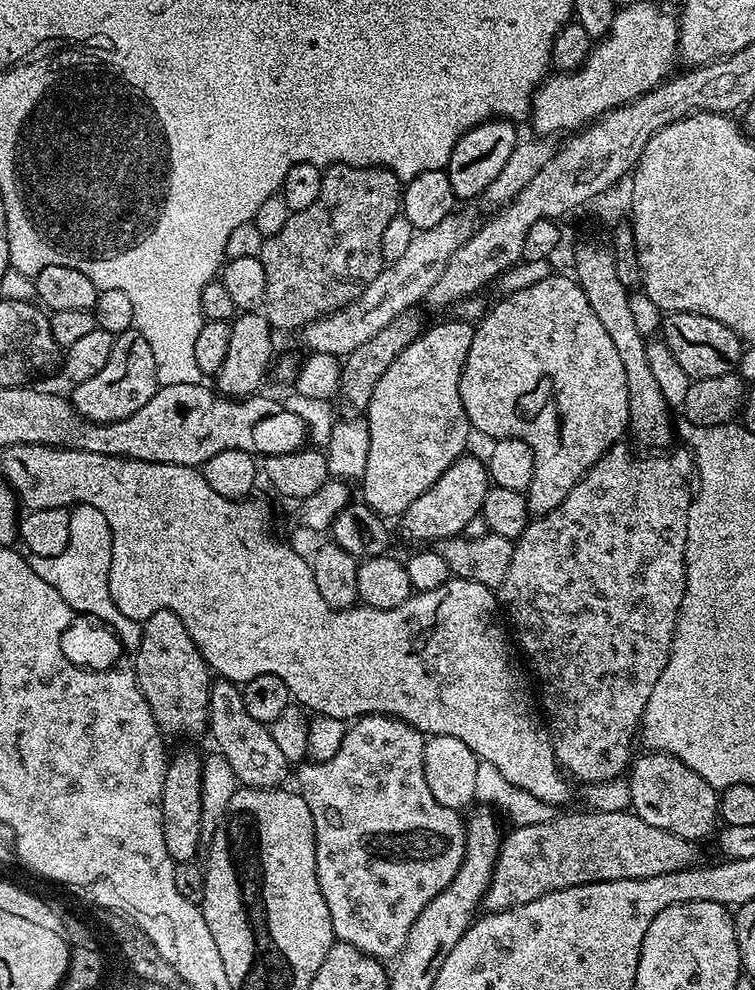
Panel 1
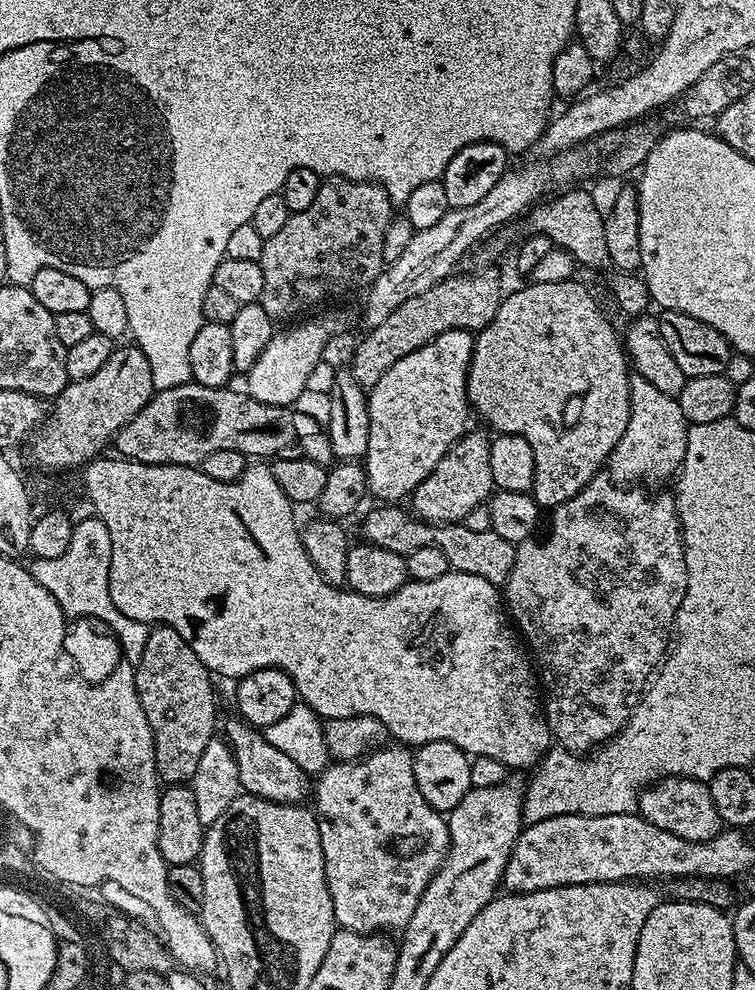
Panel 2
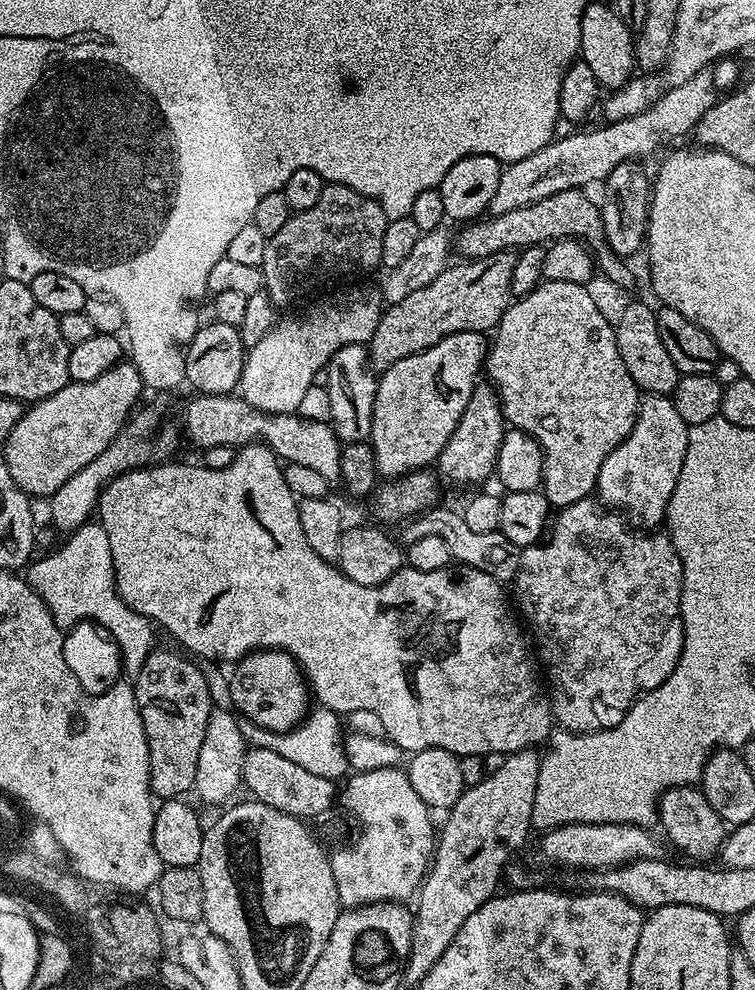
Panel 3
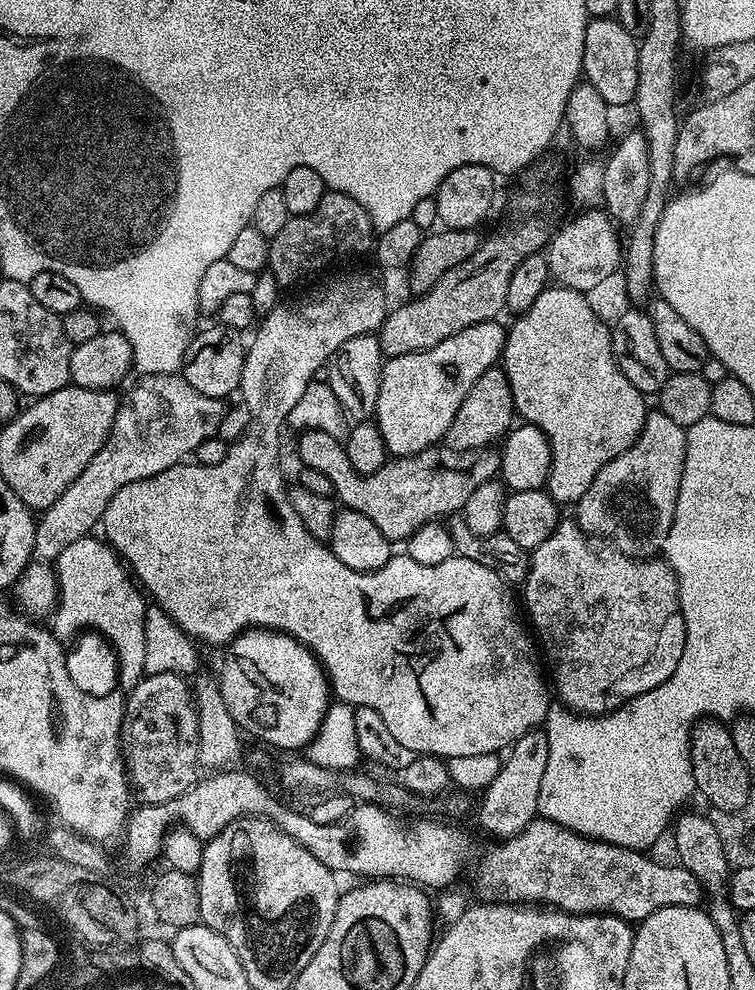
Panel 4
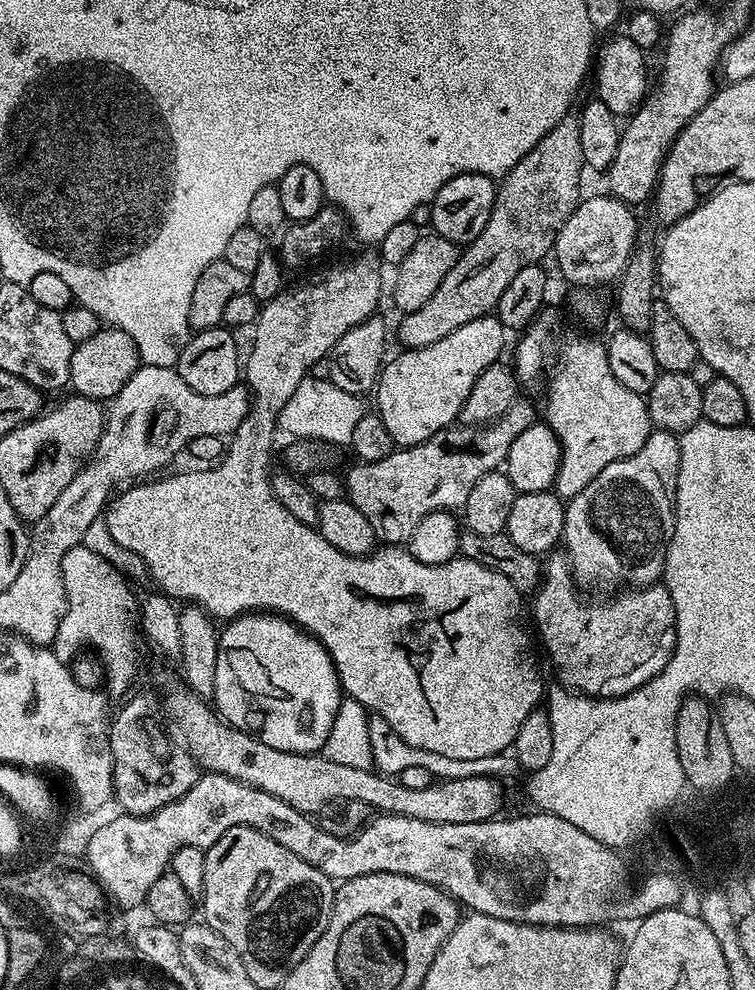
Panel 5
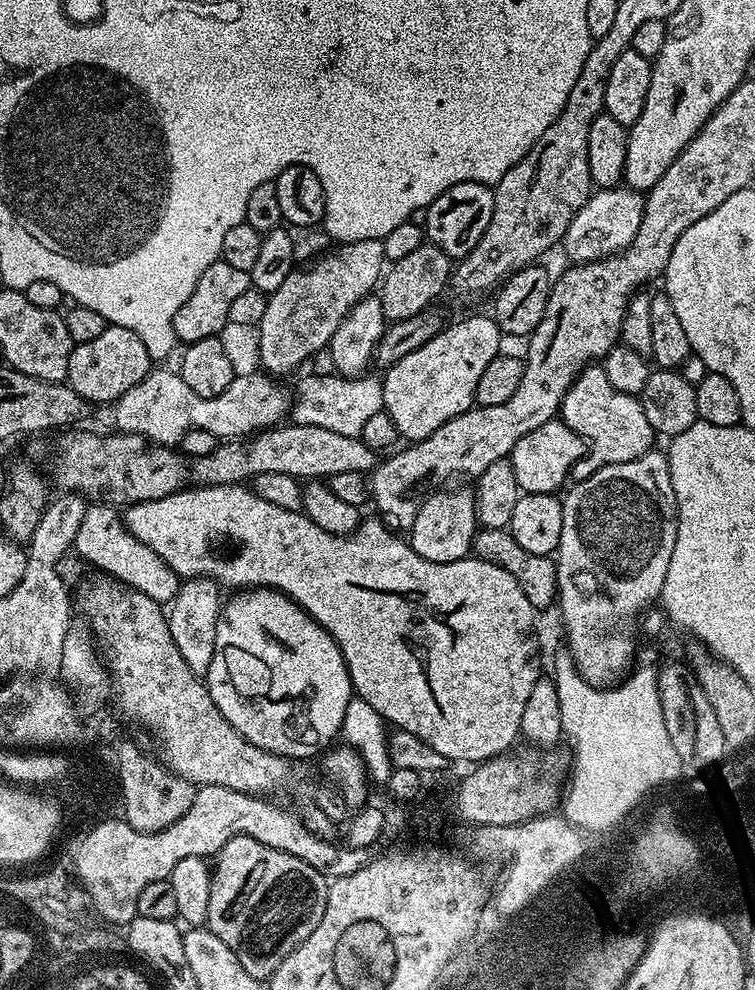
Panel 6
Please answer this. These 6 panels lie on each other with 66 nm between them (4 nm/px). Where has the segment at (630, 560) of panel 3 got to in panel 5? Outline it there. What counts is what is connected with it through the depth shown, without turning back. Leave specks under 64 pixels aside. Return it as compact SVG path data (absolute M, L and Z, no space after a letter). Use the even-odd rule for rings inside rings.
M556 555L547 557L540 587L534 593L536 601L530 604L535 631L538 636L540 631L553 666L560 668L555 679L571 691L611 700L659 676L678 643L678 617L674 614L671 587L657 582L617 591L609 595L609 600L583 600L576 593L578 585L567 559Z

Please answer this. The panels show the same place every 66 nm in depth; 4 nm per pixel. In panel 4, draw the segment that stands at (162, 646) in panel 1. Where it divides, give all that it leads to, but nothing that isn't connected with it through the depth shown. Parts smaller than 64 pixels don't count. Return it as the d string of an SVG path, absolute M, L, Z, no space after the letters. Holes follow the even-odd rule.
M154 673L152 675L144 675L138 682L138 686L134 686L127 693L124 702L124 724L120 727L120 750L124 753L124 771L128 773L128 783L131 791L140 799L141 805L161 804L162 802L170 802L170 798L178 798L183 792L189 792L192 785L198 779L198 769L200 768L200 755L196 749L198 742L198 714L196 713L196 701L194 699L193 689L183 675L178 673Z

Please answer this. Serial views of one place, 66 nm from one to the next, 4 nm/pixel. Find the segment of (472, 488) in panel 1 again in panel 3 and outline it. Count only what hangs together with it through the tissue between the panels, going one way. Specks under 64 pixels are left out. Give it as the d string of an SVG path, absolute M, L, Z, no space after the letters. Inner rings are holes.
M488 382L477 383L470 394L470 402L466 402L466 410L462 410L462 418L458 418L458 426L454 426L454 434L450 434L450 442L442 450L438 461L438 472L452 484L480 484L496 471L498 450L502 446L502 438L506 431L504 411L500 405L500 395Z

